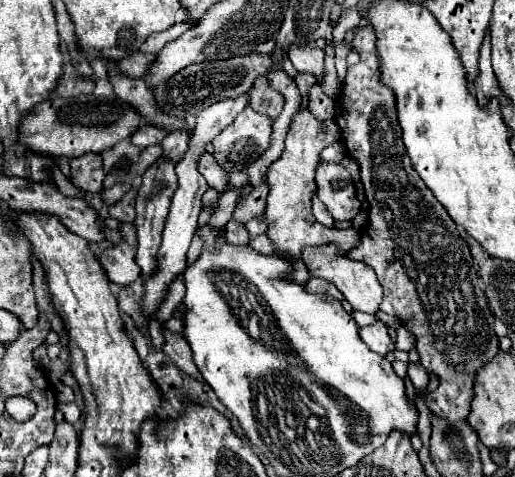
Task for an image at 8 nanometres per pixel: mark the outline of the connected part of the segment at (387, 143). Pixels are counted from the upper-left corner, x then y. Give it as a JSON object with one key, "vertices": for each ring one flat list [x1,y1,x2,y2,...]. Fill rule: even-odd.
{"vertices":[[365,27,359,31,353,39,353,45,361,55,361,61,347,69,343,91,337,101,337,123,341,127,341,139,349,157,353,157,361,167,361,181,369,201,369,221,361,231,361,243,347,255,373,267,383,287,381,311,401,319,407,331,411,331,417,339,421,365,427,369,427,373,439,377,439,387,433,393,427,393,429,409,439,417,459,421,471,411,475,373,499,353,499,341,493,331,493,315,489,311,487,297,479,287,479,277,469,247,459,235,457,225,411,167,395,113,395,95,379,79,381,71,373,29]]}

